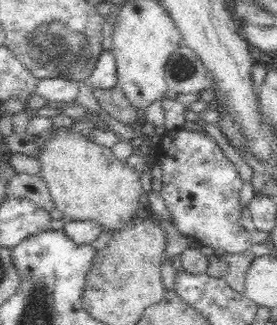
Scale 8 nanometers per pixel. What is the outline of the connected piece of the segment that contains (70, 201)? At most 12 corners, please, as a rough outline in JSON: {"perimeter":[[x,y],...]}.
{"perimeter":[[59,129],[40,176],[68,221],[117,231],[141,207],[139,173]]}

